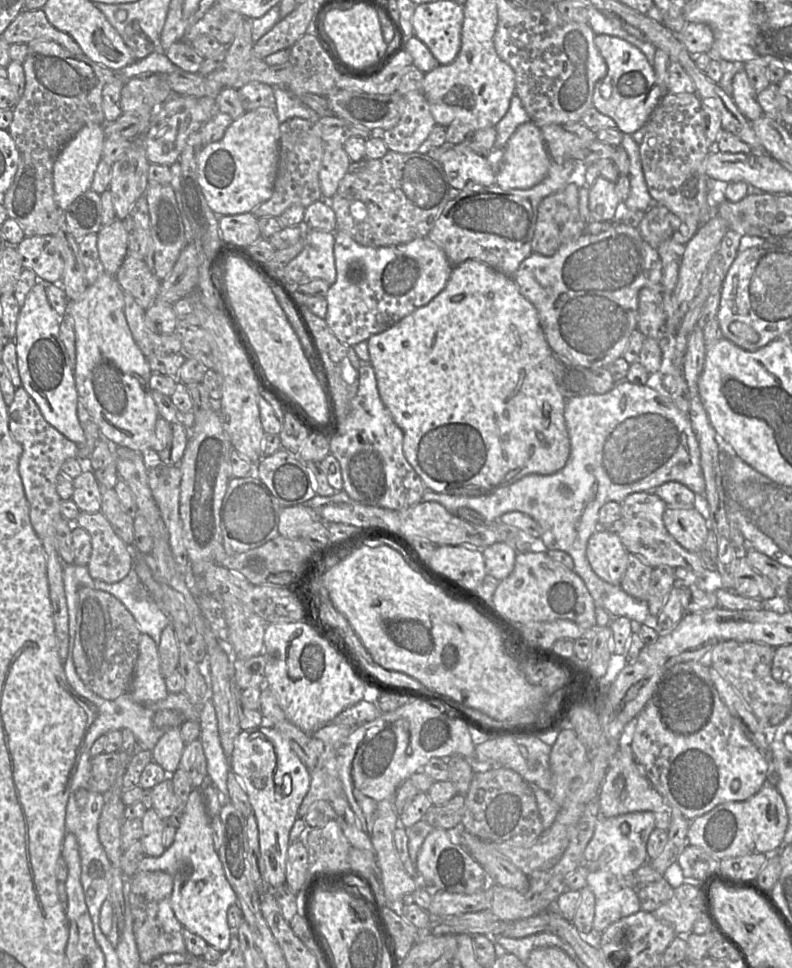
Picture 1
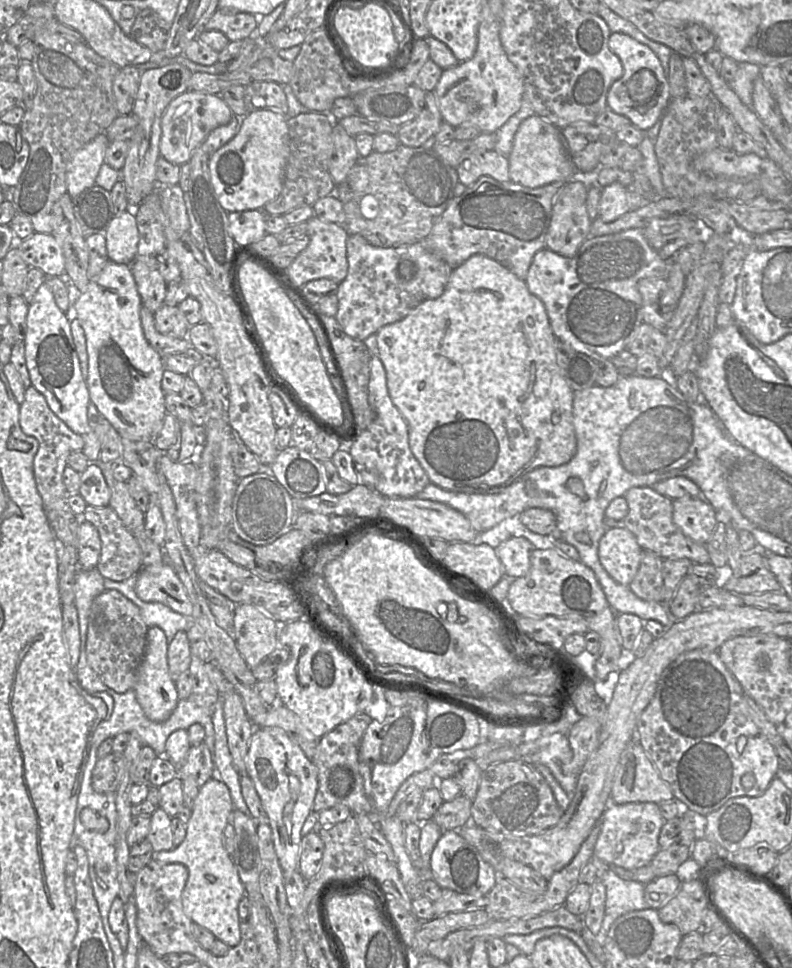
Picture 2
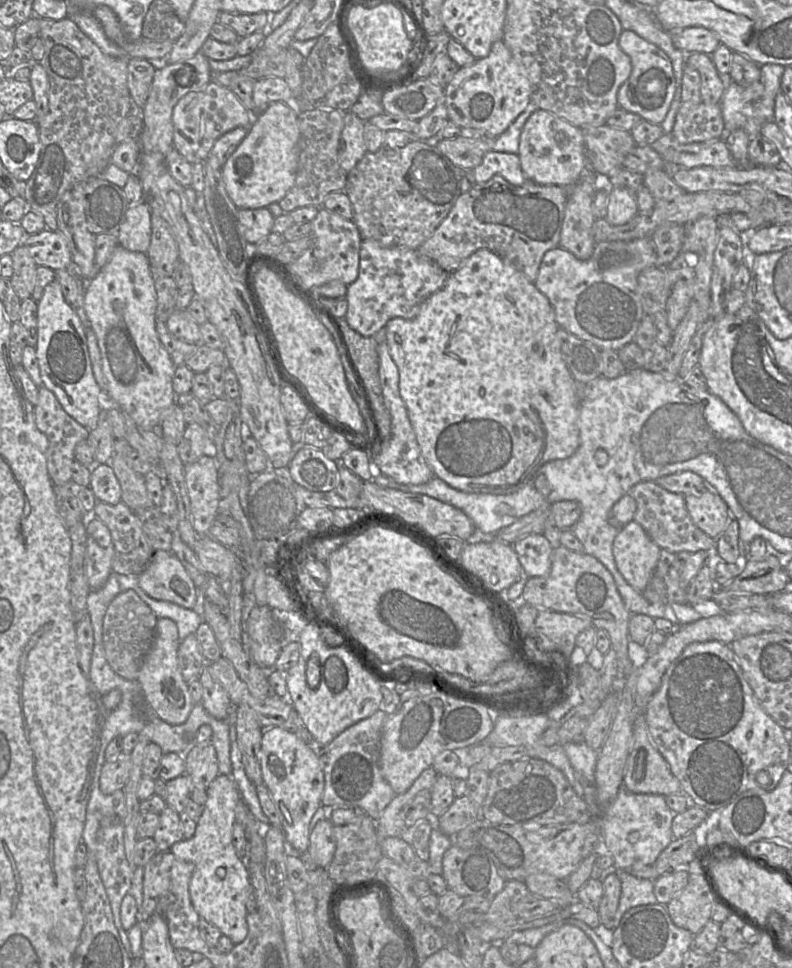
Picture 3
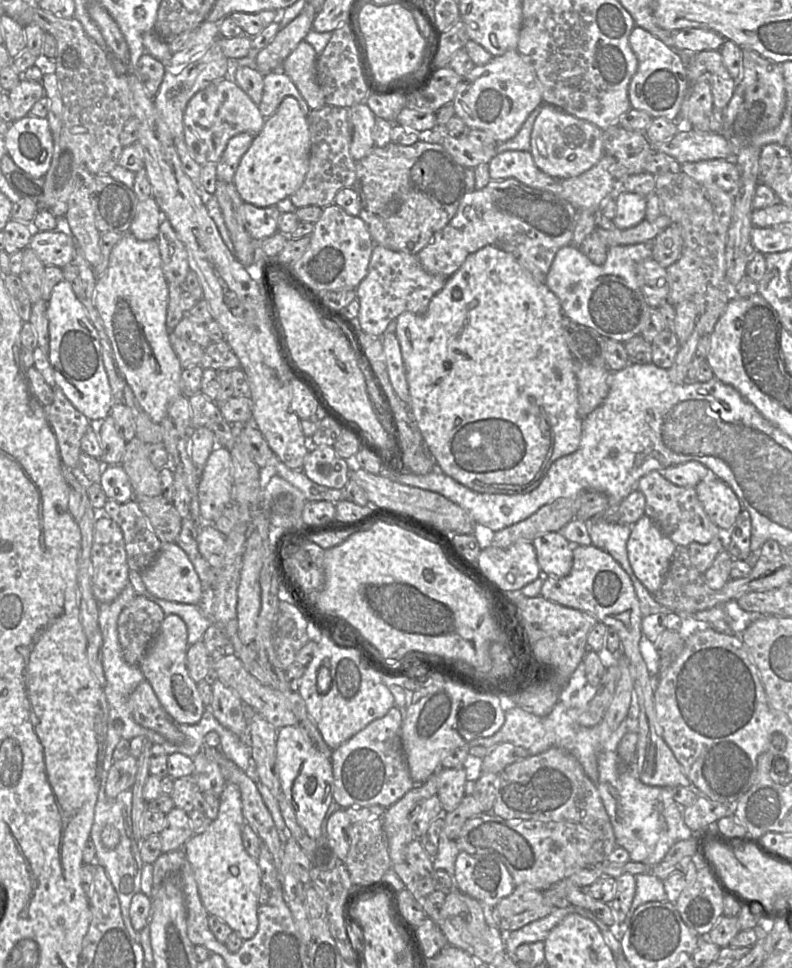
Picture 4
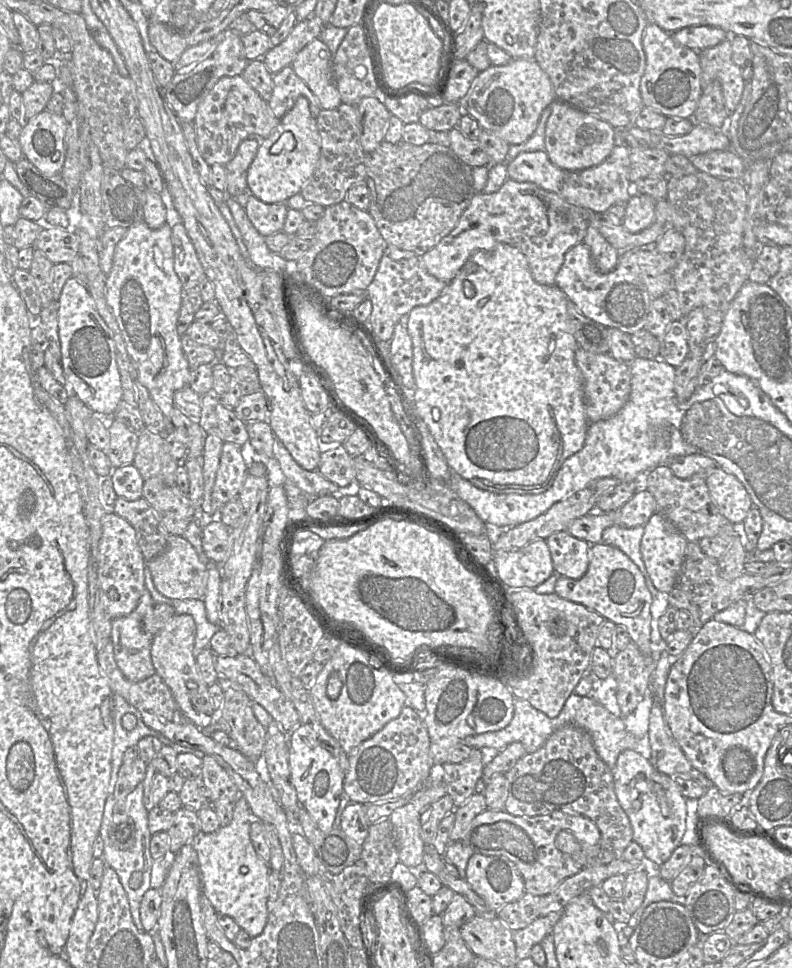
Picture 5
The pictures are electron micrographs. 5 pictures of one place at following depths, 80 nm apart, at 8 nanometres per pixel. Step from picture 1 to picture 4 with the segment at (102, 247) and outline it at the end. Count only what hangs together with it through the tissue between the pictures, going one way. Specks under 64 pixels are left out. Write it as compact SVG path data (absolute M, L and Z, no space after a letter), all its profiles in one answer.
M149 197L138 203L129 232L138 240L156 239L161 221L166 220L156 200Z

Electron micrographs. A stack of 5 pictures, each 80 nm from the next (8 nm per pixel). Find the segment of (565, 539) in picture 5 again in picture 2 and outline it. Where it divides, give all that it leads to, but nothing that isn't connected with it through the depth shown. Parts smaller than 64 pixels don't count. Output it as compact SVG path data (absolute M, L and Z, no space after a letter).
M511 537L495 548L495 552L504 567L506 577L518 578L530 569L530 555L535 548L524 537Z

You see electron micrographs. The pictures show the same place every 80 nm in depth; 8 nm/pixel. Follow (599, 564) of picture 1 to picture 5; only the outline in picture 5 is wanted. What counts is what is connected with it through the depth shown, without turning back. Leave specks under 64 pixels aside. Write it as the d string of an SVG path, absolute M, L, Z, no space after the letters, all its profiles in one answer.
M653 514L643 526L641 556L653 586L669 593L680 571L688 541L667 519Z

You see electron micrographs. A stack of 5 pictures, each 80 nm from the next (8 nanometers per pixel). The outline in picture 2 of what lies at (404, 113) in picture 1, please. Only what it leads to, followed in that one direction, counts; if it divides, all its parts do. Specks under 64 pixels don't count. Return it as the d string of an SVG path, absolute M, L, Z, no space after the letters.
M427 92L425 105L420 114L411 122L404 124L396 133L400 145L421 147L438 132L443 119L433 92Z

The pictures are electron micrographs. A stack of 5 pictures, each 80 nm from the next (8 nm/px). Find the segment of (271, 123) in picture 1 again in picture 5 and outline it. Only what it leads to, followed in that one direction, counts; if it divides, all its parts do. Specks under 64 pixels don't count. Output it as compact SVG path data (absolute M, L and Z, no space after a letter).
M299 97L293 108L279 120L273 132L260 140L256 156L247 173L249 193L266 204L285 203L290 197L300 194L311 179L321 154L321 138L316 120L309 111L308 101Z

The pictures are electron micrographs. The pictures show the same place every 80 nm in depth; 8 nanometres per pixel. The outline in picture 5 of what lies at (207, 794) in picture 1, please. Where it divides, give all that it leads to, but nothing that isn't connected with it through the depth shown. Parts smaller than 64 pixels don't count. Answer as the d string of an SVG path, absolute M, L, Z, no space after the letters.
M241 797L234 805L231 821L218 830L197 835L194 841L201 874L203 895L218 914L231 917L250 937L260 935L268 920L269 874L270 867L255 851L250 840L250 825L254 821L246 800Z

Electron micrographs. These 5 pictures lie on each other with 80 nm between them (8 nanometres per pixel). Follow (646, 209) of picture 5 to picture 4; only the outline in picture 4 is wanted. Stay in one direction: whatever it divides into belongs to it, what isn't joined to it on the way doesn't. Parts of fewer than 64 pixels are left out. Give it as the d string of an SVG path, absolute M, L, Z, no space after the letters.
M616 182L611 198L616 203L616 214L612 222L618 229L634 227L645 219L645 196L623 191Z

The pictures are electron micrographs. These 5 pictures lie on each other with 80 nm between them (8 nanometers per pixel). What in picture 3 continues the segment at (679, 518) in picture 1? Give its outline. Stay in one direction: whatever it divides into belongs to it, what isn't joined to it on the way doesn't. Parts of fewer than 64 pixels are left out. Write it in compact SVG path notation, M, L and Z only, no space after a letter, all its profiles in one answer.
M707 484L702 493L685 496L685 504L695 526L715 540L731 519L725 501Z

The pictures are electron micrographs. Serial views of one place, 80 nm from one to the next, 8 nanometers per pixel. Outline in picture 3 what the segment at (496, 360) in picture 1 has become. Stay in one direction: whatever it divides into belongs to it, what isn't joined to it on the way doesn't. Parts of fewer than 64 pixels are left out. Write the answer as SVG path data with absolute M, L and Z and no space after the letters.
M480 249L469 256L450 274L444 287L424 301L415 317L397 317L388 321L385 326L385 341L399 370L400 393L421 452L432 468L434 476L465 492L511 494L524 487L545 463L566 459L577 451L580 446L577 383L561 355L559 329L552 304L536 288L534 282L511 263L487 249Z

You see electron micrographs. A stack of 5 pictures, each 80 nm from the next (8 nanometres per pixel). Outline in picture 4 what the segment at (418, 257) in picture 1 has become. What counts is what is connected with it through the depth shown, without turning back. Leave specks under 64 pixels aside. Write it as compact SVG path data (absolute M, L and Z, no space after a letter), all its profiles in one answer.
M376 245L371 255L367 276L356 288L359 301L356 328L372 337L382 338L389 324L400 314L424 313L431 299L444 288L448 279L426 271L416 255Z

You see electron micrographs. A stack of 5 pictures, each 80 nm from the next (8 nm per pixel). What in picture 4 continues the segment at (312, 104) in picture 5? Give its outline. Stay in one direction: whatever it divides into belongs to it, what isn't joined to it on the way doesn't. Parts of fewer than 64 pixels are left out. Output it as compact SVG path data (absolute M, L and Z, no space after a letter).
M275 70L264 74L263 96L258 104L264 118L271 117L286 97L293 97L299 101L303 112L308 114L311 110L302 98L297 87L283 70Z

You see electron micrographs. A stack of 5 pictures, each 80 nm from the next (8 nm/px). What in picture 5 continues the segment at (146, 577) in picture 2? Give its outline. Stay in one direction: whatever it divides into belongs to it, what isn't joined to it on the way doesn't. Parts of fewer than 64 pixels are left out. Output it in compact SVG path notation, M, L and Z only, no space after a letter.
M170 536L164 550L146 563L155 588L171 600L202 599L207 580L207 566L201 562L193 546L182 536Z

